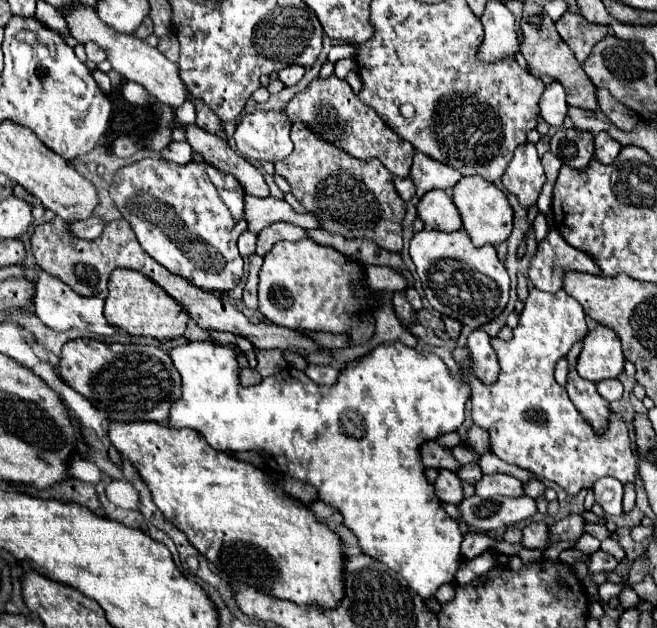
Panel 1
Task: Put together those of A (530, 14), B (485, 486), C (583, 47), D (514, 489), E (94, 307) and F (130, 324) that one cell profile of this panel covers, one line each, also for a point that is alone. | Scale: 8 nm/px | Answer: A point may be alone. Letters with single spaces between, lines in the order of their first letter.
A
B D
C
E
F

